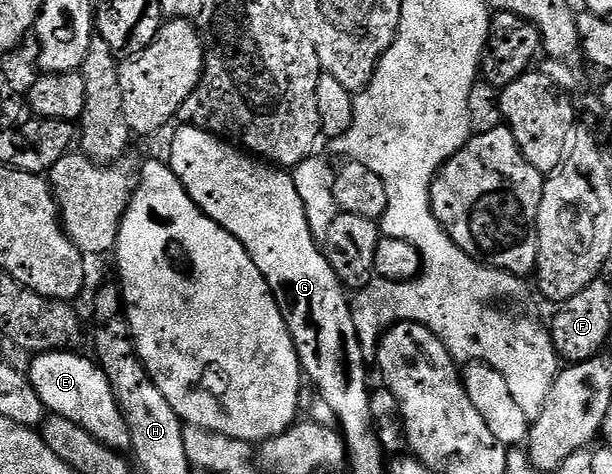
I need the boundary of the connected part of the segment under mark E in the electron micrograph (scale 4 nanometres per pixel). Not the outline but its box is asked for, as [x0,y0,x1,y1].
[27,350,131,452]

